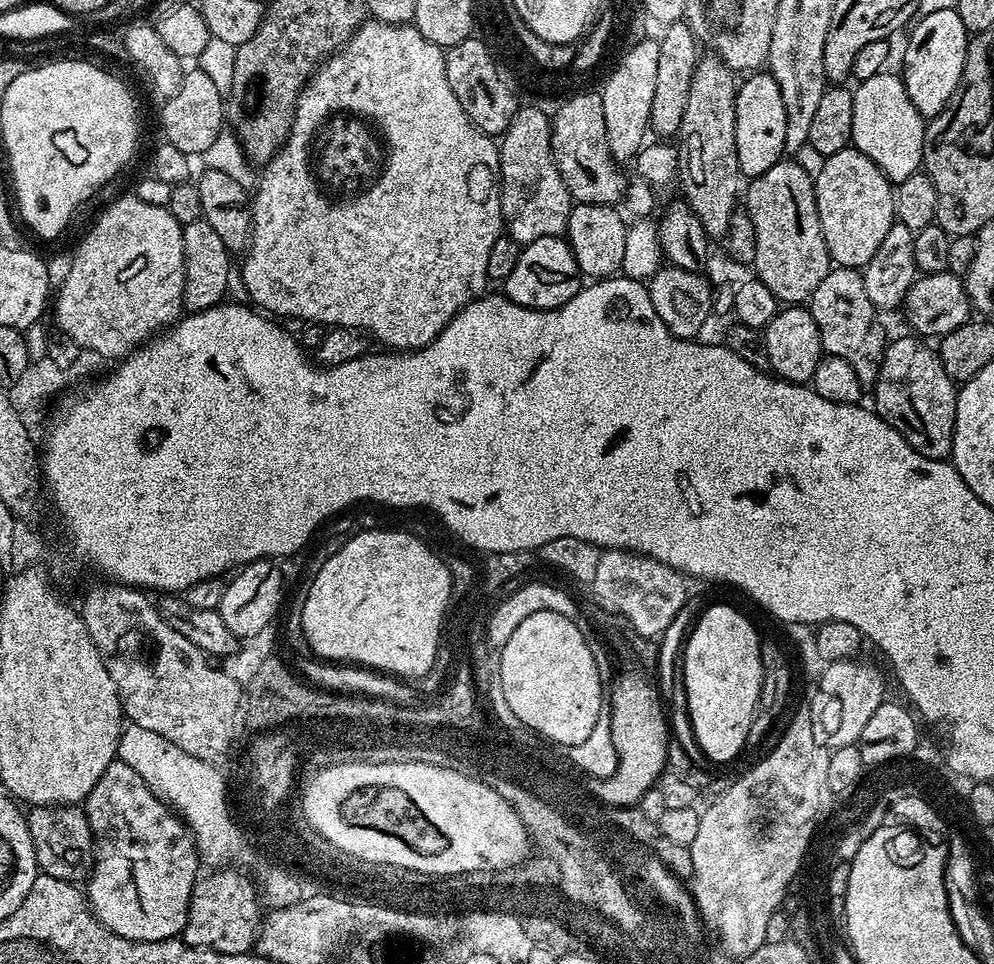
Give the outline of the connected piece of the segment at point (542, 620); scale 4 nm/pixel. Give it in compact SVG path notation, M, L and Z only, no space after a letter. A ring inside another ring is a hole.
M541 610L518 626L506 642L504 651L504 693L508 695L508 700L512 700L512 708L520 712L520 717L528 720L530 726L562 744L574 745L584 741L590 735L594 722L598 722L598 710L606 700L605 689L600 689L600 668L596 665L596 656L584 637L584 631L583 627L562 618L561 614Z

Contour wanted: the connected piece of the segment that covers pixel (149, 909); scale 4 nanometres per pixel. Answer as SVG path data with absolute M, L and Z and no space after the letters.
M118 758L113 760L110 766L106 766L102 778L98 778L98 782L94 784L94 790L90 790L88 797L82 801L82 807L86 818L90 822L90 830L92 831L92 839L94 841L94 863L91 873L86 880L86 885L88 884L88 888L86 887L86 899L92 915L99 918L104 928L110 929L114 934L118 934L127 940L158 942L159 940L170 940L179 937L186 926L190 896L202 872L202 869L200 869L202 861L199 852L196 851L196 841L193 840L187 825L179 815L171 812L171 809L164 801L154 795L142 778L138 774L134 774L134 770L130 770L130 766L126 766L126 762L122 762Z

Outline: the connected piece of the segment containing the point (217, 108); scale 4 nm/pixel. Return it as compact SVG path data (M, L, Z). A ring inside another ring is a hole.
M199 66L185 71L182 86L173 96L163 101L164 109L160 112L160 124L164 127L163 139L172 143L189 158L199 157L206 150L210 150L214 138L226 124L226 96L214 86L209 76Z

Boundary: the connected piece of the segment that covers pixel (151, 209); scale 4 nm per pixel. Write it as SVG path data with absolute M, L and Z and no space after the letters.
M135 194L120 196L96 221L92 224L92 229L80 240L80 245L76 248L76 253L72 256L72 265L68 268L68 273L64 276L64 281L60 284L60 289L54 292L54 308L56 304L56 324L63 335L74 338L74 342L85 353L97 352L100 356L116 356L123 358L129 356L131 352L139 348L142 342L147 342L157 335L161 330L167 329L176 323L182 315L184 308L184 247L182 246L182 234L184 233L181 224L176 221L174 214L166 206L150 206L150 202L142 202Z

